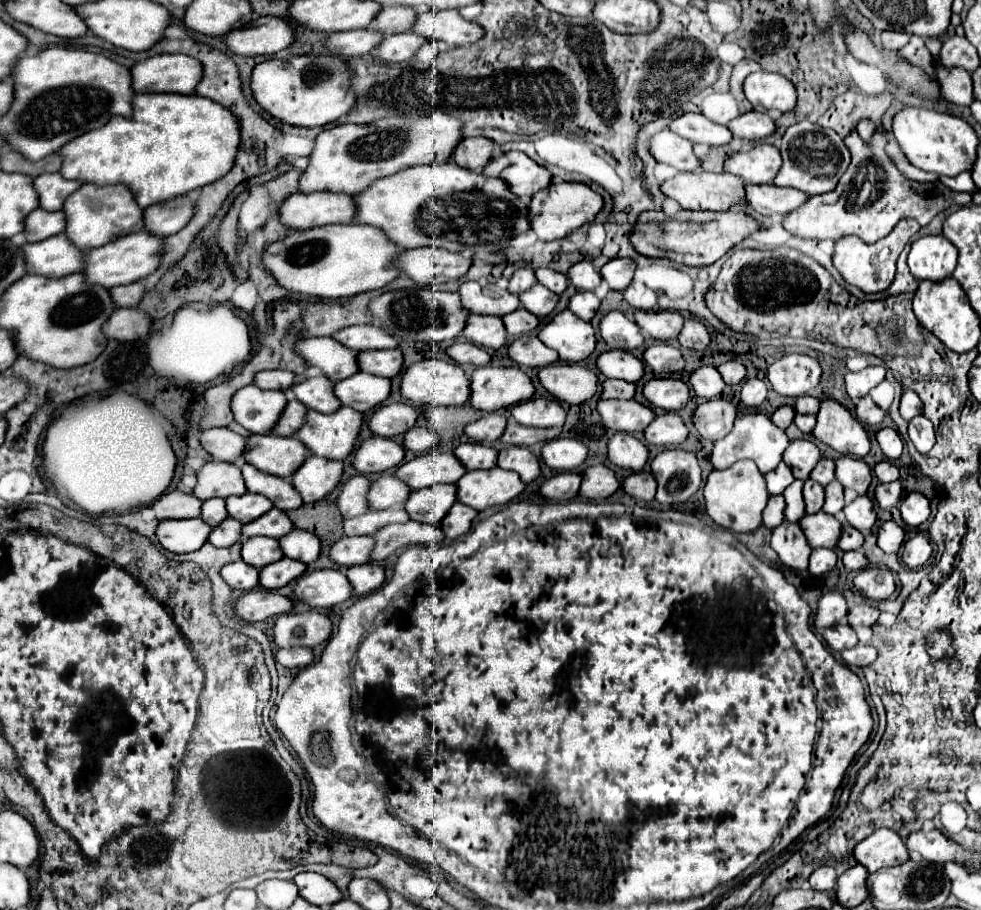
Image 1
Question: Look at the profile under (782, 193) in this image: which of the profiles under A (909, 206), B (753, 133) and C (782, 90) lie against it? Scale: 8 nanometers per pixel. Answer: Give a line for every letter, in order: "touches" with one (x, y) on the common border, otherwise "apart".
A: touches (798, 207)
B: apart
C: apart

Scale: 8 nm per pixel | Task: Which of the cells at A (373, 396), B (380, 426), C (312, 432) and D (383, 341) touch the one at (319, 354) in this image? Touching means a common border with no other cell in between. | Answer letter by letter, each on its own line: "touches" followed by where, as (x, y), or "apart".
A: touches (346, 377)
B: apart
C: apart
D: touches (343, 344)

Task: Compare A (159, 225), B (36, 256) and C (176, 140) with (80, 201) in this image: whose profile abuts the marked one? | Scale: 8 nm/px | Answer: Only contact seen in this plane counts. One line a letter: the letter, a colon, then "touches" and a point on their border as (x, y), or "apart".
A: touches (142, 220)
B: touches (72, 243)
C: touches (117, 184)

